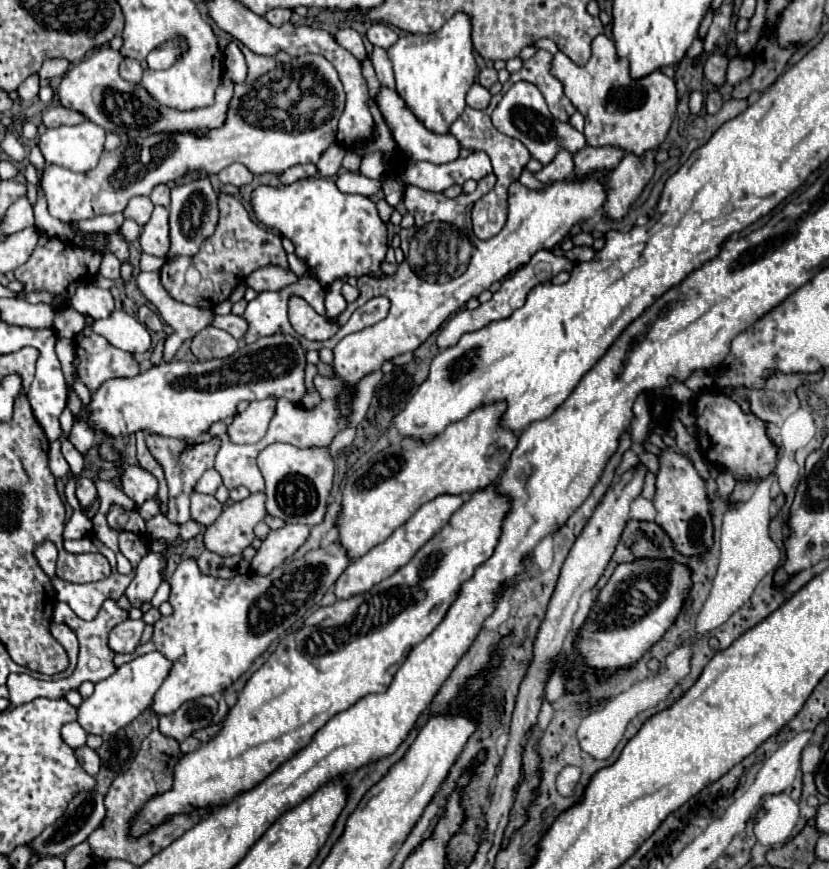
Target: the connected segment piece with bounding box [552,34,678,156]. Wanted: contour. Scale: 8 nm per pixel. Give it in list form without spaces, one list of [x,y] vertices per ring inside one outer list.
[[[604,34],[594,38],[592,58],[582,68],[558,50],[554,54],[552,74],[564,84],[566,96],[586,118],[584,136],[588,146],[612,144],[640,156],[664,142],[678,104],[674,80],[662,72],[652,72],[646,78],[632,80],[628,74],[628,62],[616,58],[614,42]]]

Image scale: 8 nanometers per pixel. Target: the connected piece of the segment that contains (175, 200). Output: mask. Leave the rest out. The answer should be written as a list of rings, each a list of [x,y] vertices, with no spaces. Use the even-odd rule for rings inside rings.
[[[198,178],[190,184],[174,186],[172,188],[172,202],[170,202],[170,254],[168,258],[176,256],[194,256],[202,242],[214,234],[218,224],[218,194],[212,188],[208,178]]]

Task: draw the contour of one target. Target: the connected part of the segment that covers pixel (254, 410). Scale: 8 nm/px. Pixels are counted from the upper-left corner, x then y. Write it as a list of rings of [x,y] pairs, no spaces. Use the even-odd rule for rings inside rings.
[[[268,396],[266,400],[250,402],[250,406],[234,416],[234,422],[228,426],[230,440],[236,444],[254,444],[262,440],[266,434],[266,428],[274,416],[276,398]]]

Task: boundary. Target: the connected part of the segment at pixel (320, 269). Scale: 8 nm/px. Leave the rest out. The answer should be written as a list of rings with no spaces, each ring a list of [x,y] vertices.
[[[304,178],[290,186],[258,186],[252,192],[252,208],[256,218],[276,230],[280,236],[292,240],[296,248],[296,256],[306,262],[310,276],[316,278],[324,288],[328,288],[334,280],[346,280],[350,276],[386,276],[382,272],[382,262],[386,260],[388,250],[388,228],[386,222],[380,218],[376,204],[358,194],[344,194],[338,190],[336,182],[332,178]]]

